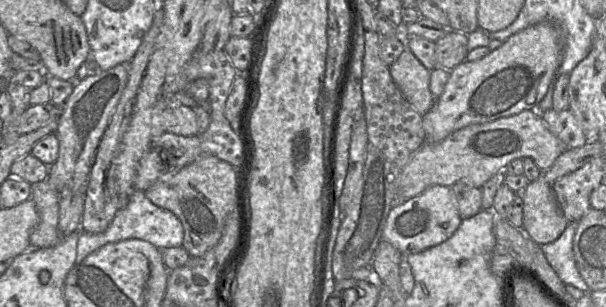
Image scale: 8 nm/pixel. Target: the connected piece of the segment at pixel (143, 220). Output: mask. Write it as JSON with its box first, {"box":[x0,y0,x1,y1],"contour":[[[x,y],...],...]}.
{"box":[75,191,183,263],"contour":[[[134,191],[127,204],[117,211],[112,223],[103,233],[93,234],[80,230],[75,262],[80,263],[107,243],[135,238],[150,242],[157,248],[172,248],[182,246],[183,237],[183,225],[174,213],[152,203],[143,191]]]}

